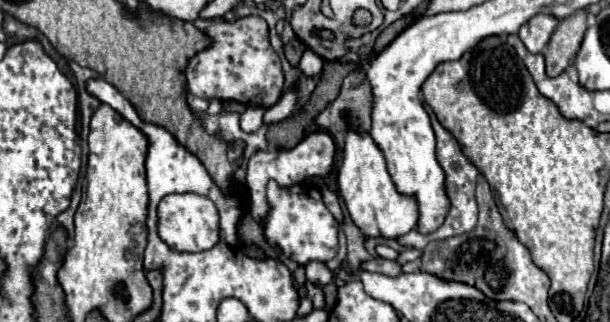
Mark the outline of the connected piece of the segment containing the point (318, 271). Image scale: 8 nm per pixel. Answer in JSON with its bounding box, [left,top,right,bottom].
[305,261,331,287]

